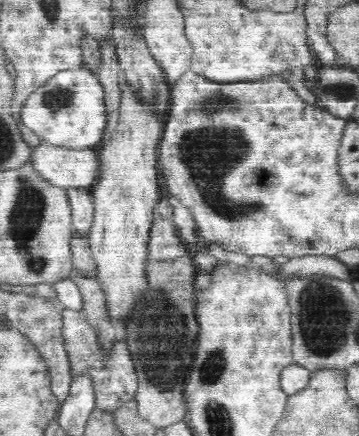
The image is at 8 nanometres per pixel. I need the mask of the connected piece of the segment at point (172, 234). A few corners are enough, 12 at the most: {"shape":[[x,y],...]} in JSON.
{"shape":[[156,219],[150,232],[151,262],[189,254],[171,221]]}

